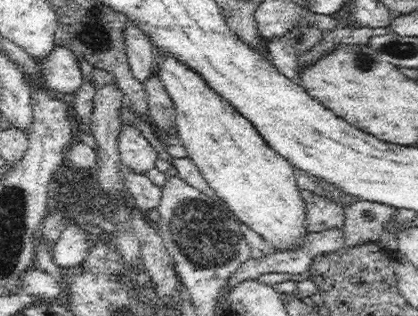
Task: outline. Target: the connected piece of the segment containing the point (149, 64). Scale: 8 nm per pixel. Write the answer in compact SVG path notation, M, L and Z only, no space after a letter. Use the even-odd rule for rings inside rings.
M128 22L128 29L125 31L125 44L132 74L143 83L150 75L154 74L158 59L156 50L152 43L148 42L144 31L133 22Z

